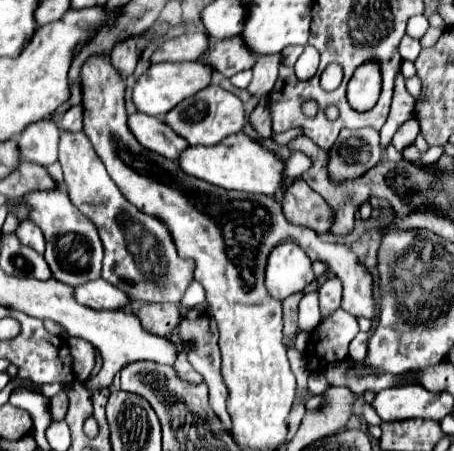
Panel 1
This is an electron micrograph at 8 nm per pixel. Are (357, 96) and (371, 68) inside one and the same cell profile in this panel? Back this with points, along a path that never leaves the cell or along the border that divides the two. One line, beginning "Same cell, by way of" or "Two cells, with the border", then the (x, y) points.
Same cell, by way of (364, 95)

